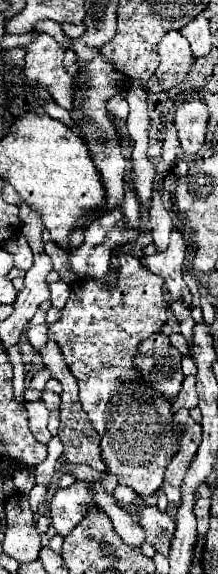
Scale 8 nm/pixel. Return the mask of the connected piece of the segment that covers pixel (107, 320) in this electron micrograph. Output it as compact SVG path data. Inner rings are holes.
M118 253L118 273L114 267L110 267L110 273L100 279L82 279L70 287L70 297L66 307L62 309L62 317L48 325L48 337L54 341L64 361L70 369L70 373L78 379L80 385L80 403L82 409L88 413L92 427L100 435L100 449L102 459L112 475L118 477L120 485L132 487L138 495L150 497L154 495L164 481L164 471L174 457L174 451L180 449L178 435L174 433L172 419L172 401L160 393L156 393L152 387L148 387L142 381L142 375L138 375L134 359L138 355L138 345L148 339L150 335L158 333L162 325L168 319L168 303L164 295L164 283L162 277L154 275L150 269L146 269L138 257ZM108 279L116 279L114 287L106 287Z

